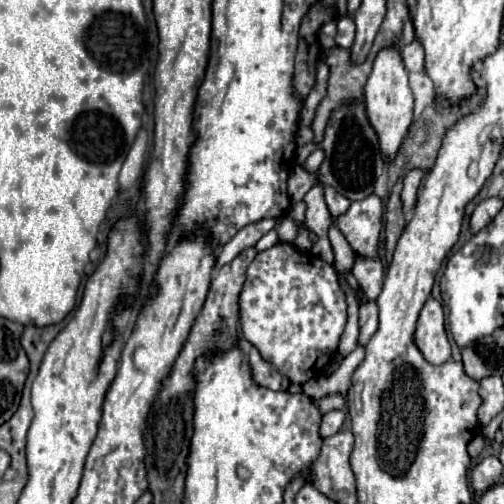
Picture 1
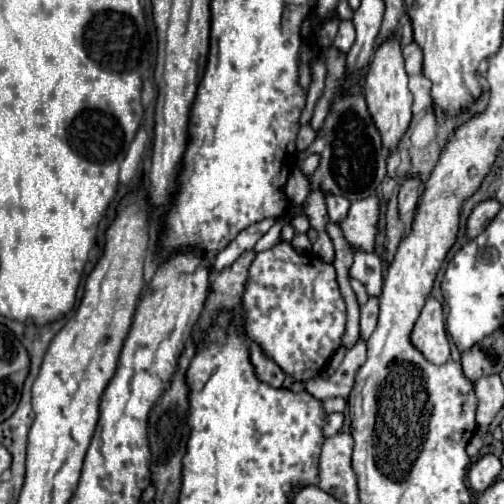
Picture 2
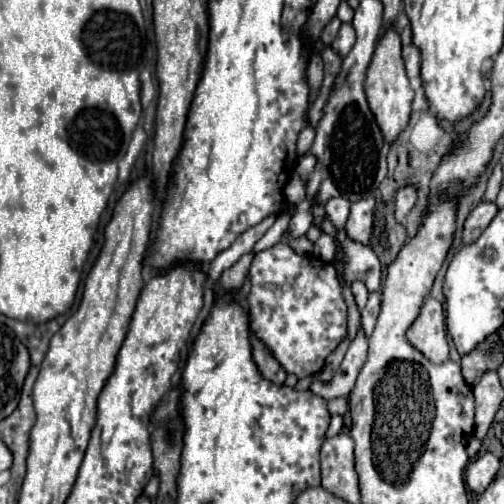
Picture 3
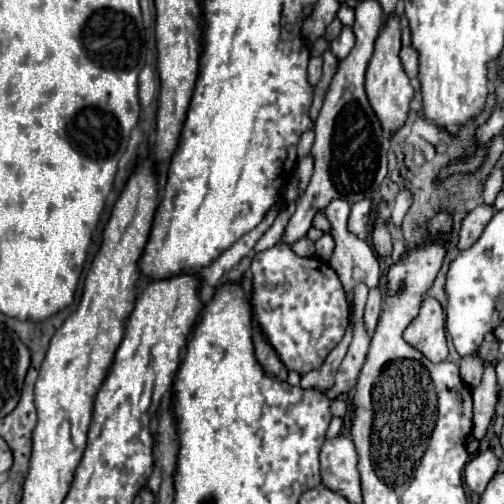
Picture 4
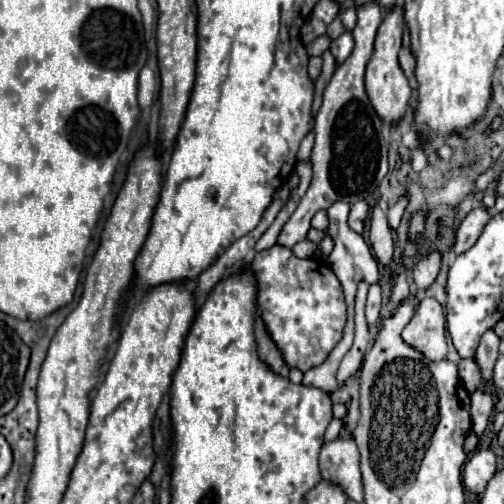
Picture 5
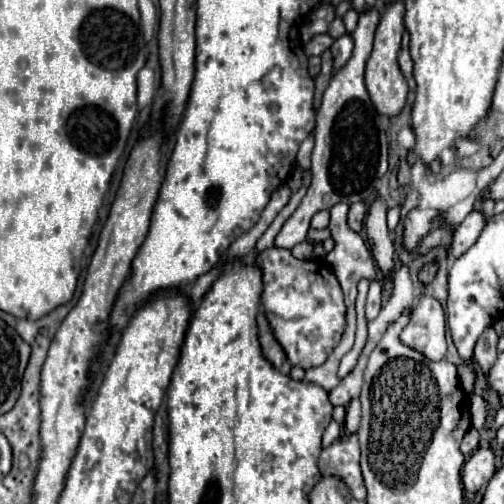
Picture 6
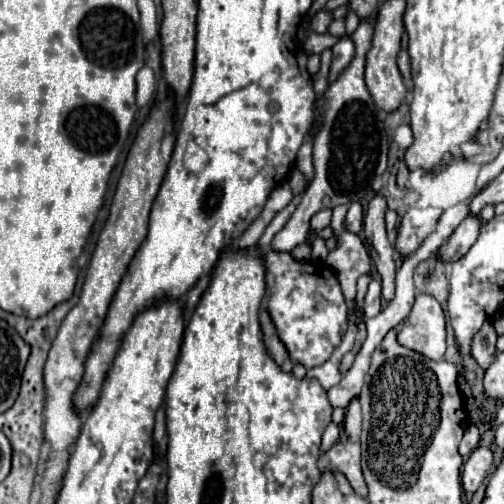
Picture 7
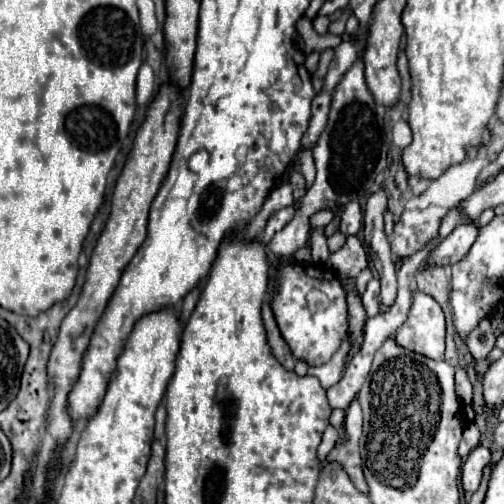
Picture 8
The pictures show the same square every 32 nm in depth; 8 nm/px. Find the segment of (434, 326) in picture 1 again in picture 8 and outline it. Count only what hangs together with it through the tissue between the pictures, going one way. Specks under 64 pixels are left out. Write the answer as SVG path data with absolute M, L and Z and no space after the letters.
M416 290L408 318L396 332L396 344L426 358L440 360L444 356L444 332L440 304L432 296Z

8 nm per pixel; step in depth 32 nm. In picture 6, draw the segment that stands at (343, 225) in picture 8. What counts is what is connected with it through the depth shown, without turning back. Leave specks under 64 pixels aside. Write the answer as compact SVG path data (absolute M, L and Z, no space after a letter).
M362 202L352 204L350 212L348 212L348 228L354 232L360 232L362 224L364 224L364 216L366 216L366 206Z

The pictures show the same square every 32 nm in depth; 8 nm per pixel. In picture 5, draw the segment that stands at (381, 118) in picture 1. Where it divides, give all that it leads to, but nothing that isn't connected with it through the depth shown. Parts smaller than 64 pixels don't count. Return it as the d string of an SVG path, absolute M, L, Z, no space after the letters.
M392 8L392 12L384 14L384 20L376 32L376 40L374 40L374 52L368 60L366 66L366 92L368 98L374 106L374 110L378 112L378 116L382 120L386 120L388 124L398 122L408 106L408 98L410 98L410 86L408 80L398 64L398 50L400 50L400 40L402 40L402 30L404 30L404 10L402 8Z

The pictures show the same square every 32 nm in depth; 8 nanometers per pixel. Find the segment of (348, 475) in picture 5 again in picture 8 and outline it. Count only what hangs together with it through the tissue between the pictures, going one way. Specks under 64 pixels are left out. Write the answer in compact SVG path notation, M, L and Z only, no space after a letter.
M348 440L348 442L344 442L344 444L334 446L334 450L328 454L326 462L338 462L338 464L342 464L344 470L350 474L354 486L356 486L360 492L368 494L368 484L366 484L366 480L364 480L364 476L362 476L360 446L358 446L356 440Z

